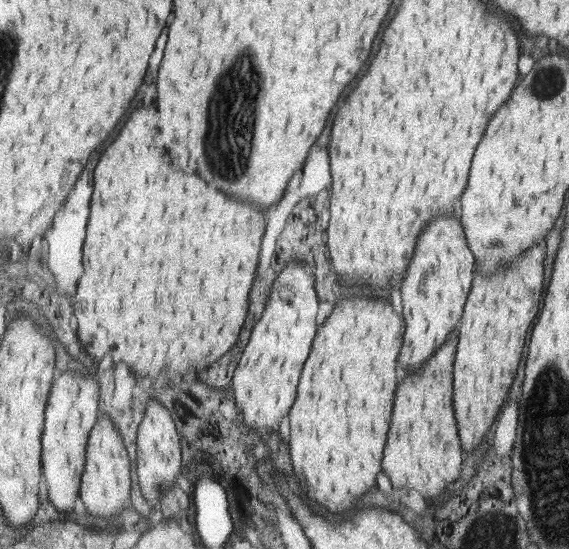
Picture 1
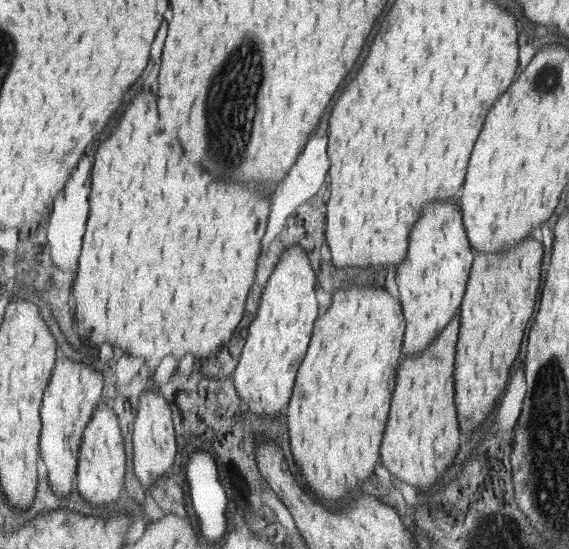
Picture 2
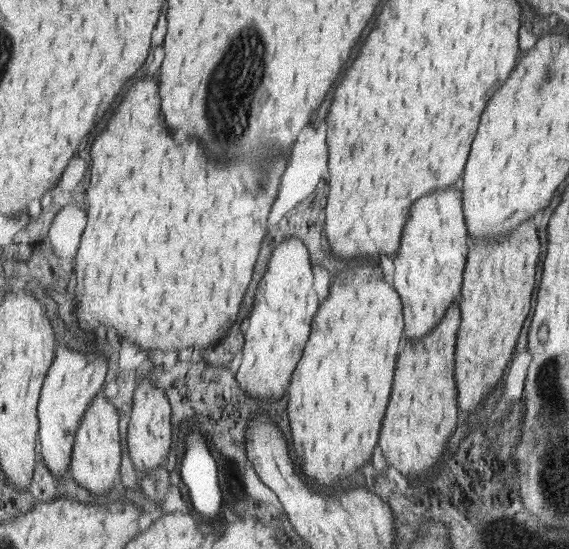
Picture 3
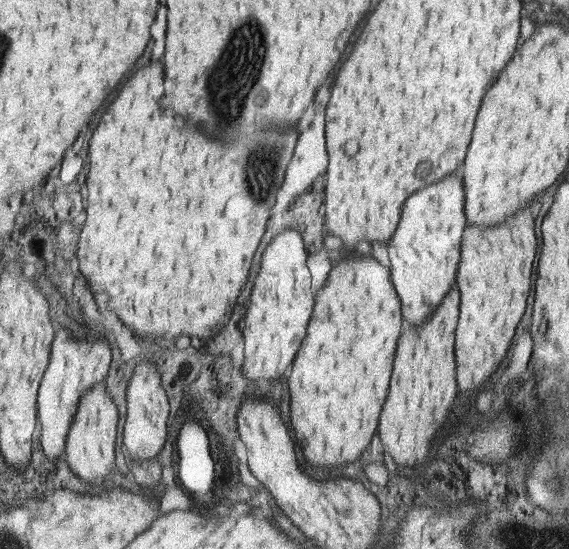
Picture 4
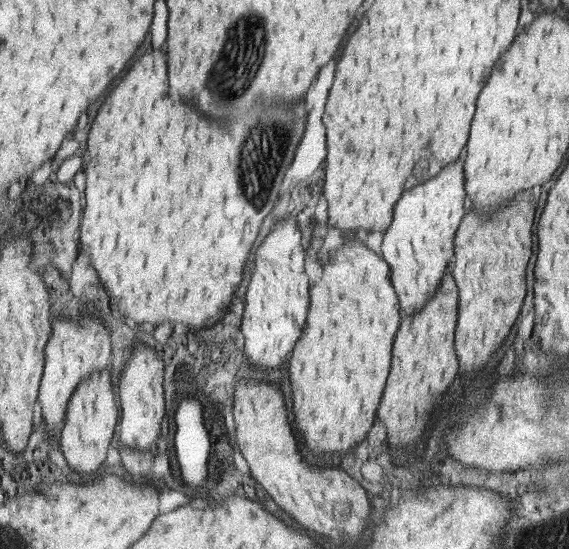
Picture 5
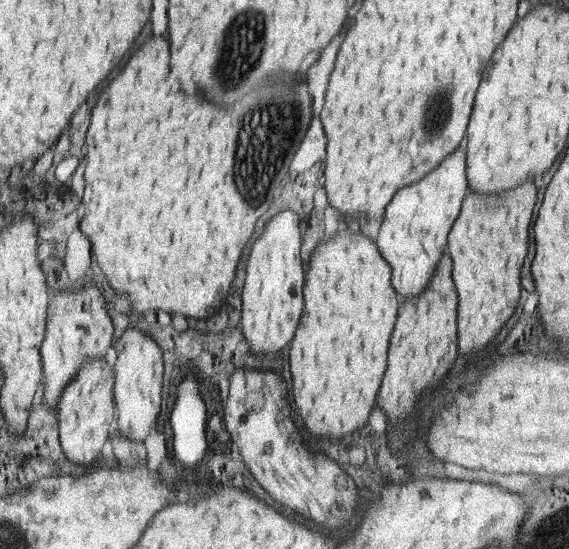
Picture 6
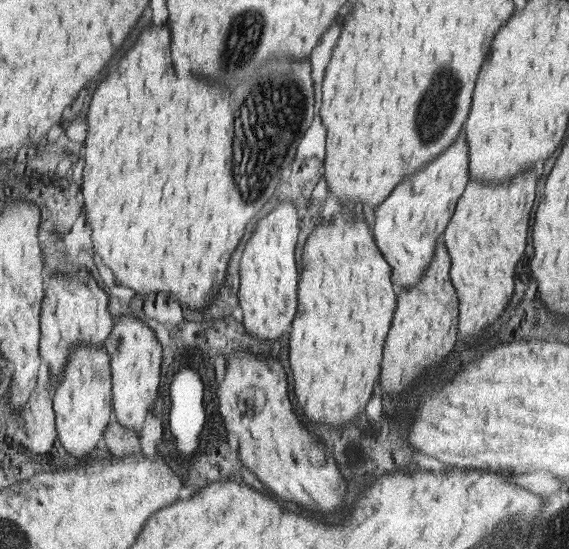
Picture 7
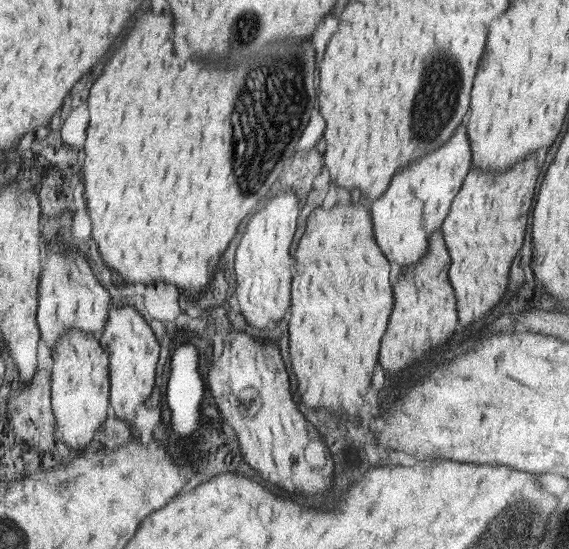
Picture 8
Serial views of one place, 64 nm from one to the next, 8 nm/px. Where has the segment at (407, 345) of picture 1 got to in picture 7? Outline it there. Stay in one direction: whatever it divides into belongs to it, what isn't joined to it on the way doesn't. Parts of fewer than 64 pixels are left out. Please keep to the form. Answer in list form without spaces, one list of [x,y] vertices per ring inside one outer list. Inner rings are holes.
[[[462,133],[441,156],[428,165],[424,164],[413,176],[407,176],[383,204],[374,208],[375,242],[392,266],[392,270],[395,270],[392,282],[395,282],[398,288],[416,286],[425,276],[428,265],[435,258],[437,244],[451,222],[457,202],[471,179],[470,150],[466,134]]]

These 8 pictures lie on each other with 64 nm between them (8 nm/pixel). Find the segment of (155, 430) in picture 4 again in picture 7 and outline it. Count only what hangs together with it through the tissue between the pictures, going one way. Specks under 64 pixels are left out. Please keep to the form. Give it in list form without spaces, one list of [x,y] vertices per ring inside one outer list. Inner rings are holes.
[[[125,313],[116,321],[113,332],[105,340],[104,349],[112,357],[113,393],[115,394],[115,413],[117,421],[128,430],[138,432],[158,400],[160,384],[160,362],[162,346],[158,344],[154,332],[132,313]]]

